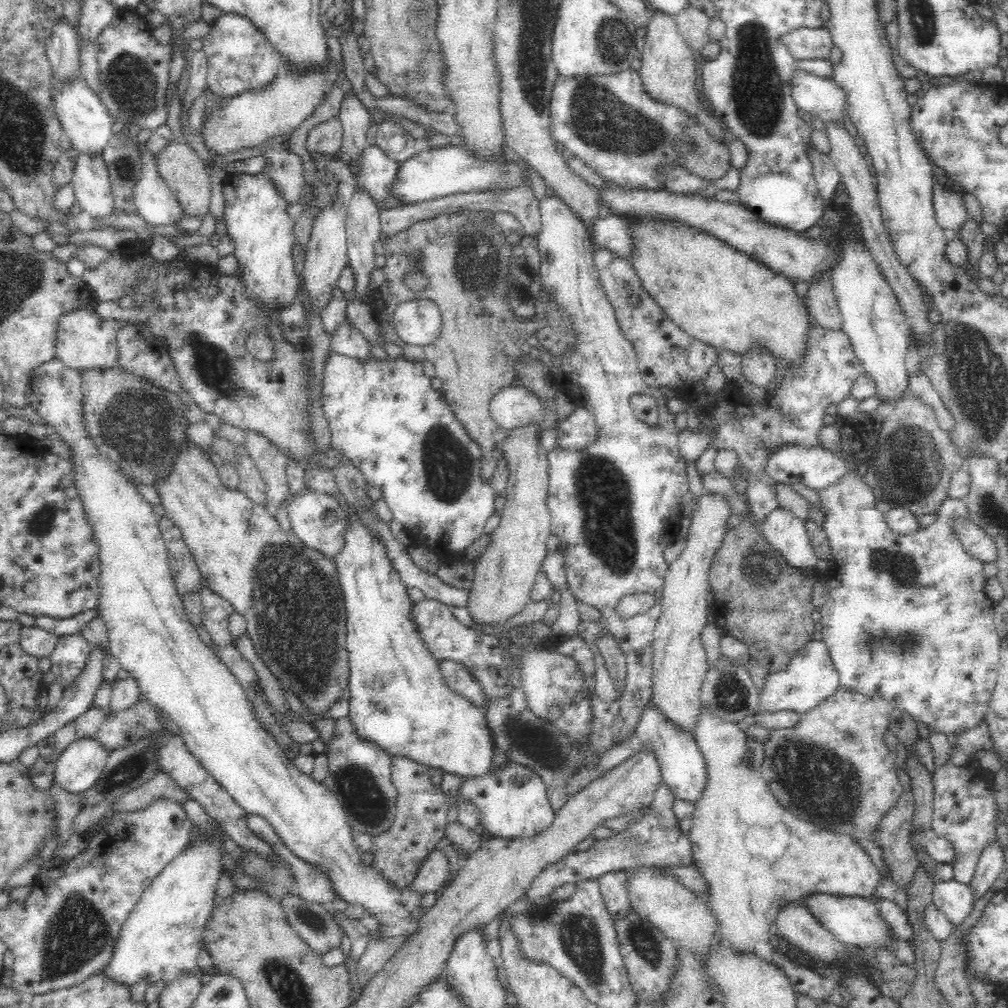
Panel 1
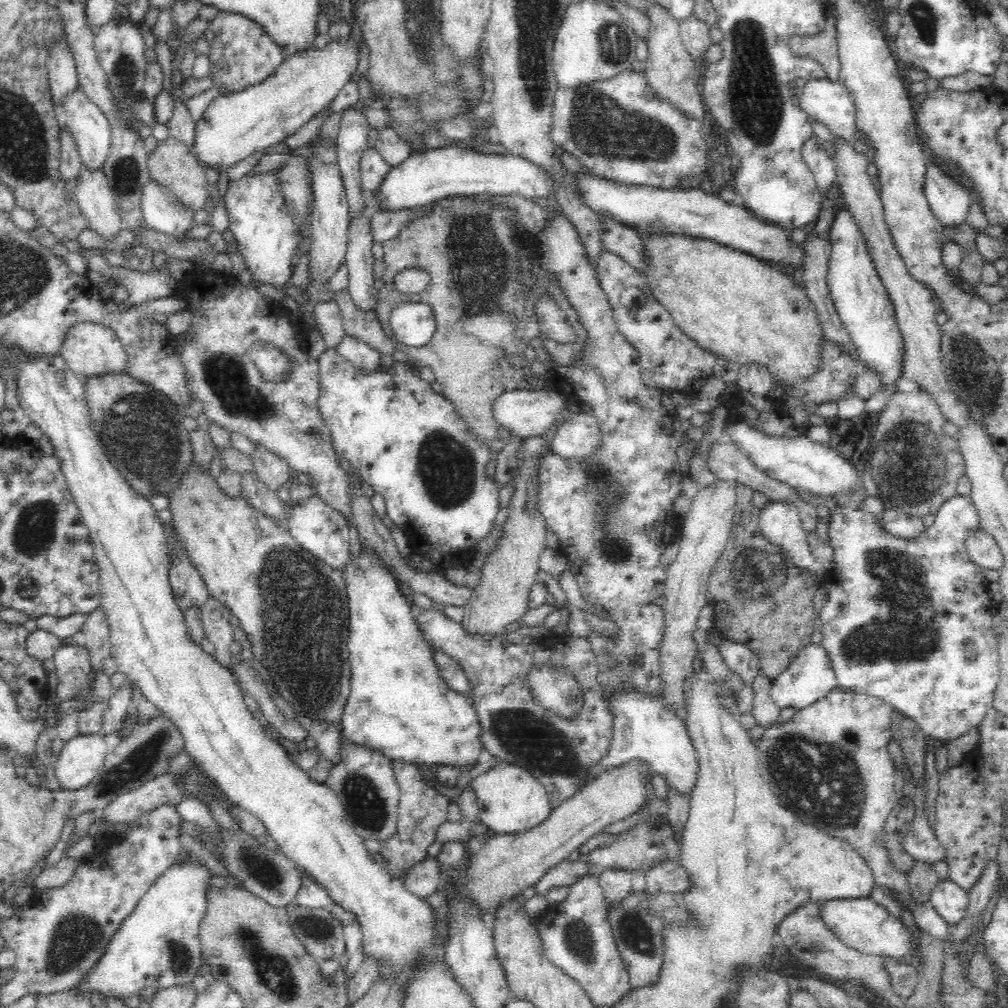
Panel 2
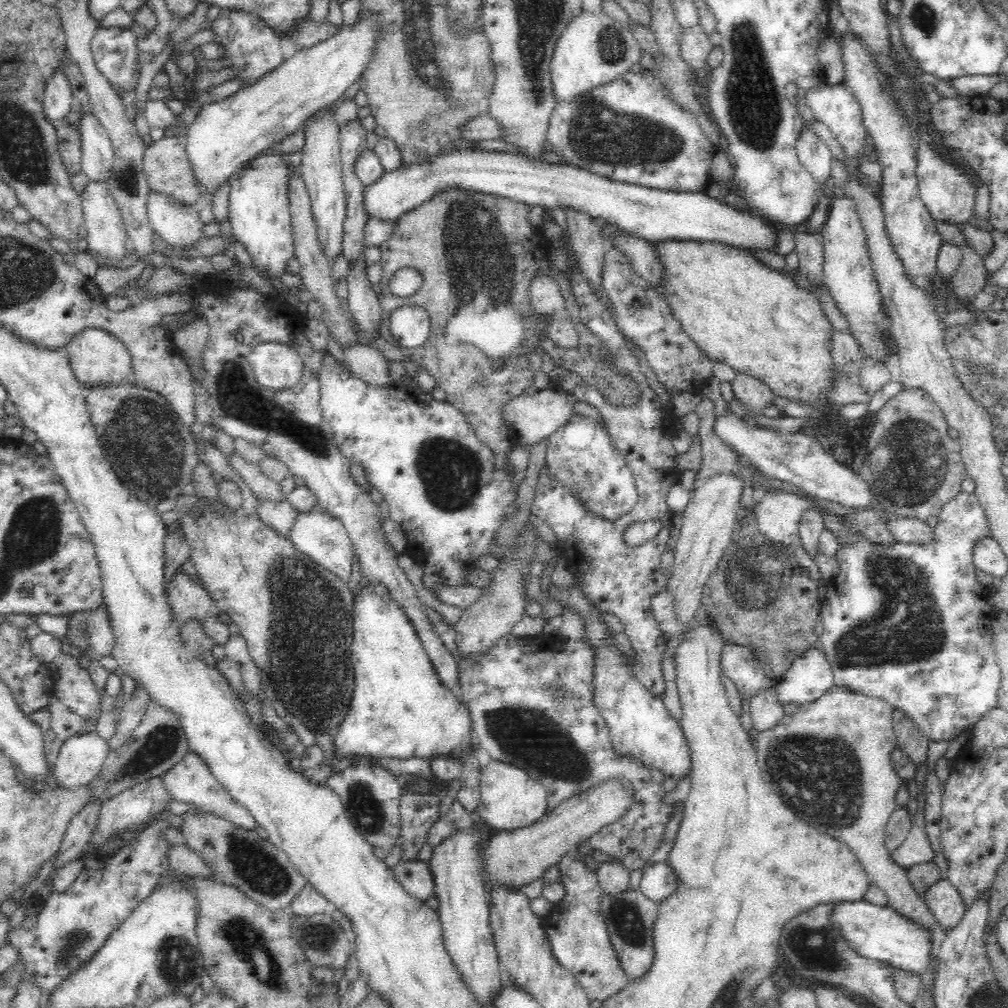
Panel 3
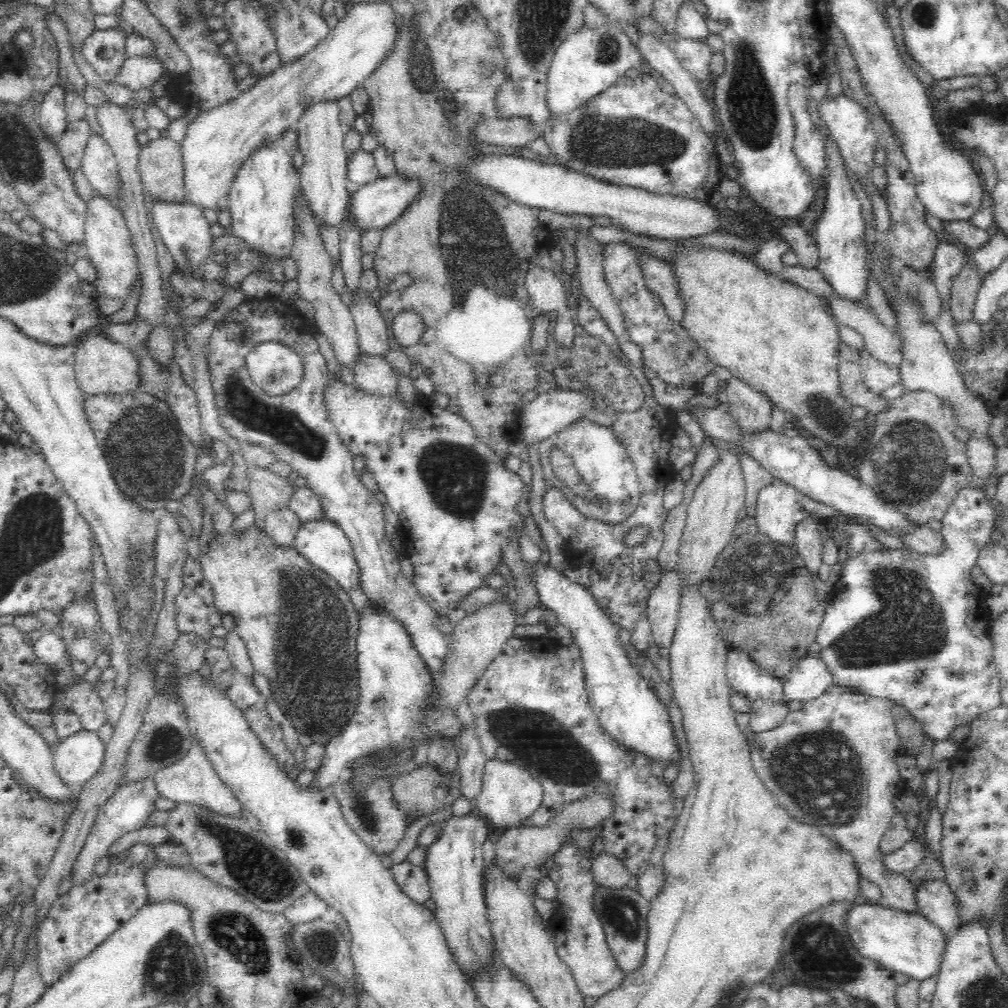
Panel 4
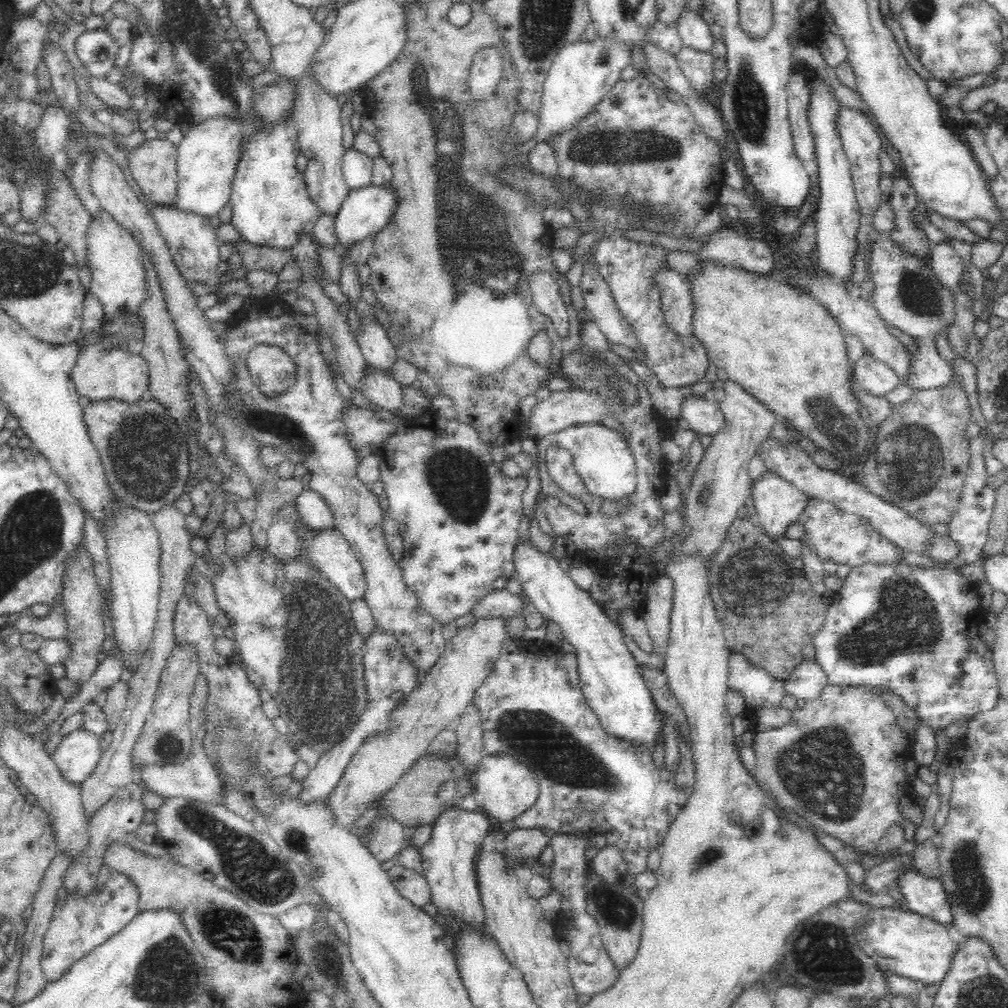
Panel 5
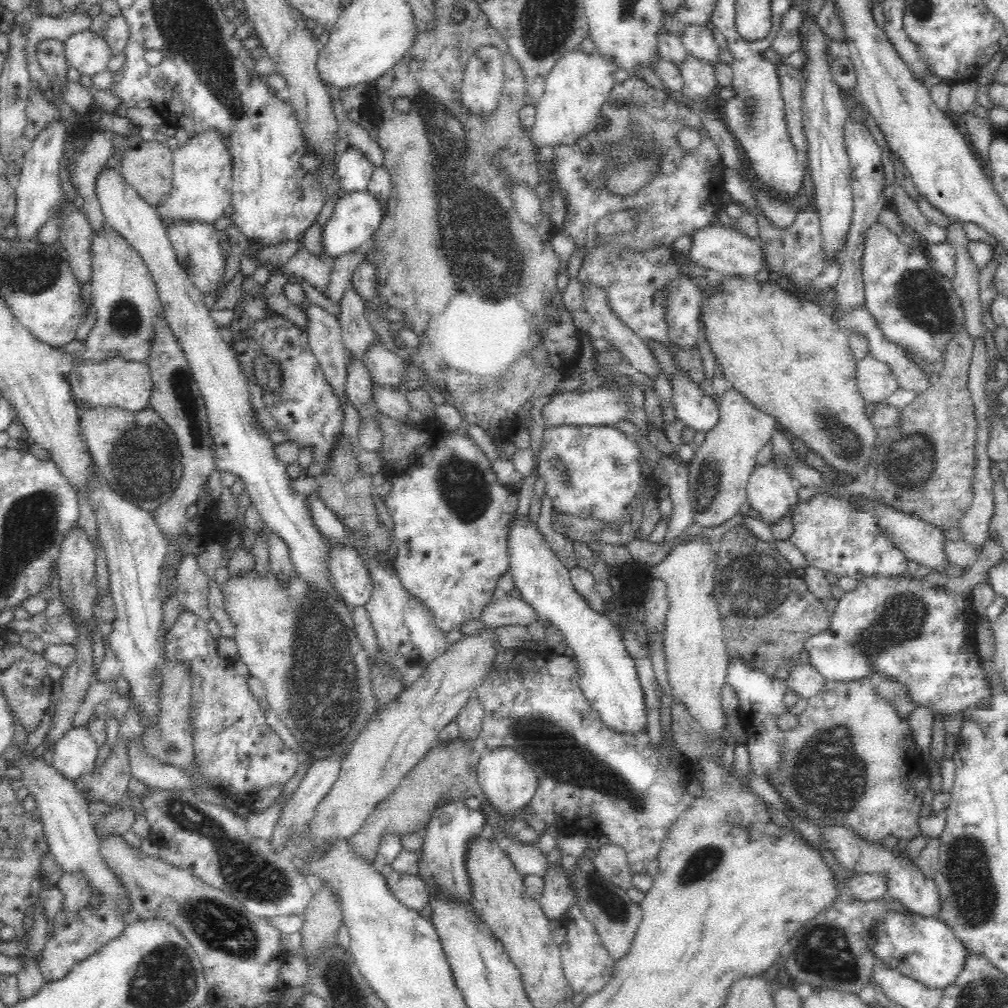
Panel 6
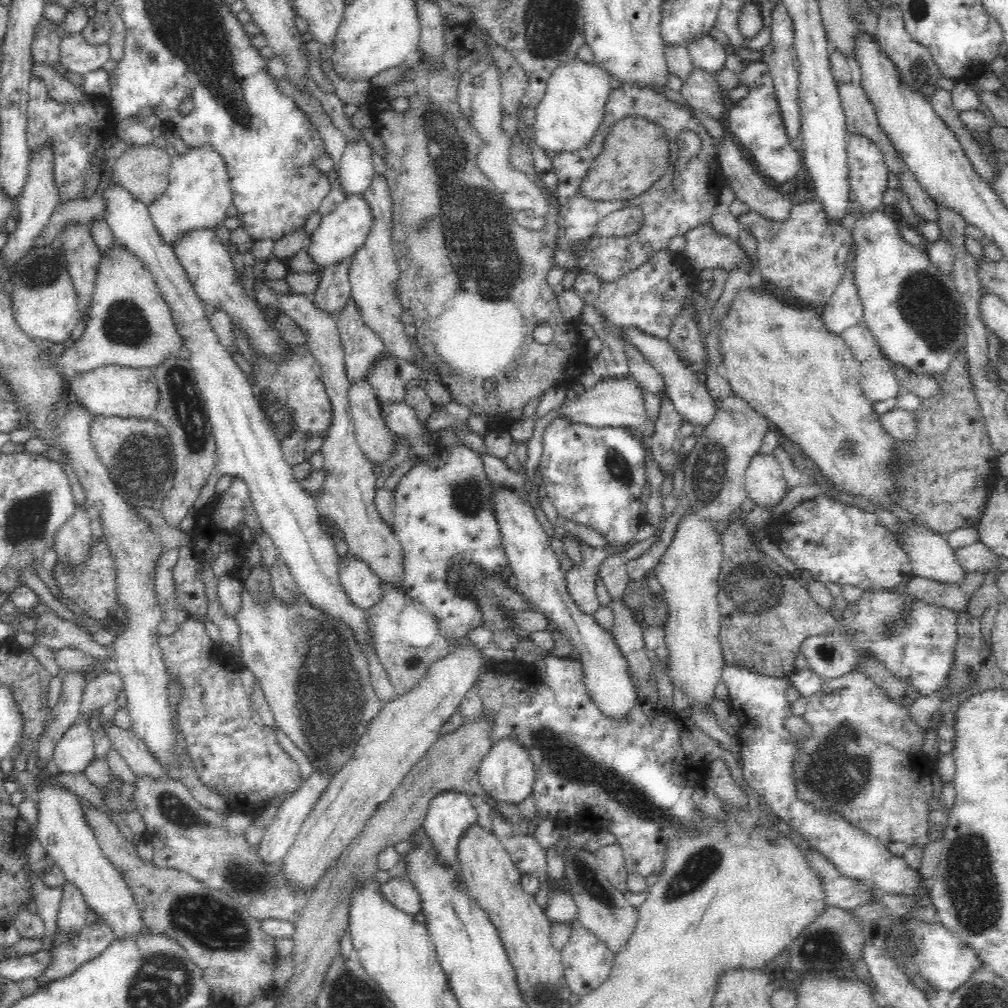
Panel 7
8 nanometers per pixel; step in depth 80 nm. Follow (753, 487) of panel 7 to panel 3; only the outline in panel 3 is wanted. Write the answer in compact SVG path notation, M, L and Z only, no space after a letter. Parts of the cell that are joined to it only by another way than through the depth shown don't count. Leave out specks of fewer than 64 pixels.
M772 490L768 494L763 494L760 501L757 502L755 514L757 517L760 532L768 537L773 543L780 543L785 546L795 557L800 569L807 569L810 578L823 583L822 571L816 564L814 557L808 554L804 543L801 542L799 534L799 525L806 508L814 508L815 505L798 494L786 492L784 490Z

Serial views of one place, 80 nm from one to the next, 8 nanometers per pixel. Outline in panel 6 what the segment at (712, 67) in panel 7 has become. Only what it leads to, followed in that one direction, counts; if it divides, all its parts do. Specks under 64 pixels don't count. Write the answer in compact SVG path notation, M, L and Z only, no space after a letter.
M688 24L679 36L687 53L696 57L706 58L714 64L718 61L720 38L712 34L710 28L704 24Z

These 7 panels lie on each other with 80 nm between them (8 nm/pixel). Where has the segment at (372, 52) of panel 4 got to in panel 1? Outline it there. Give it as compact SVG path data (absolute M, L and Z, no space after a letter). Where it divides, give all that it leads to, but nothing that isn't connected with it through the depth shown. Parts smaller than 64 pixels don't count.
M334 62L329 74L310 74L309 76L298 76L293 69L285 64L276 79L256 92L244 92L225 100L218 97L220 108L210 116L208 122L203 122L201 129L204 144L207 150L214 150L218 154L226 155L236 152L240 148L253 148L262 139L275 134L291 134L298 128L299 124L314 113L315 108L320 105L321 98L330 92L330 84L338 80L338 67Z

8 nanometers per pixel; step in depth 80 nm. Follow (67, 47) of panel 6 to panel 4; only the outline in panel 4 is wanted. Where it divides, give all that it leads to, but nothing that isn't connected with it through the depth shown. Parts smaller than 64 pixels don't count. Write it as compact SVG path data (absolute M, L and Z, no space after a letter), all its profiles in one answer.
M118 27L108 28L96 30L84 43L84 58L102 80L112 83L120 78L122 66L128 58L128 36L127 32Z

